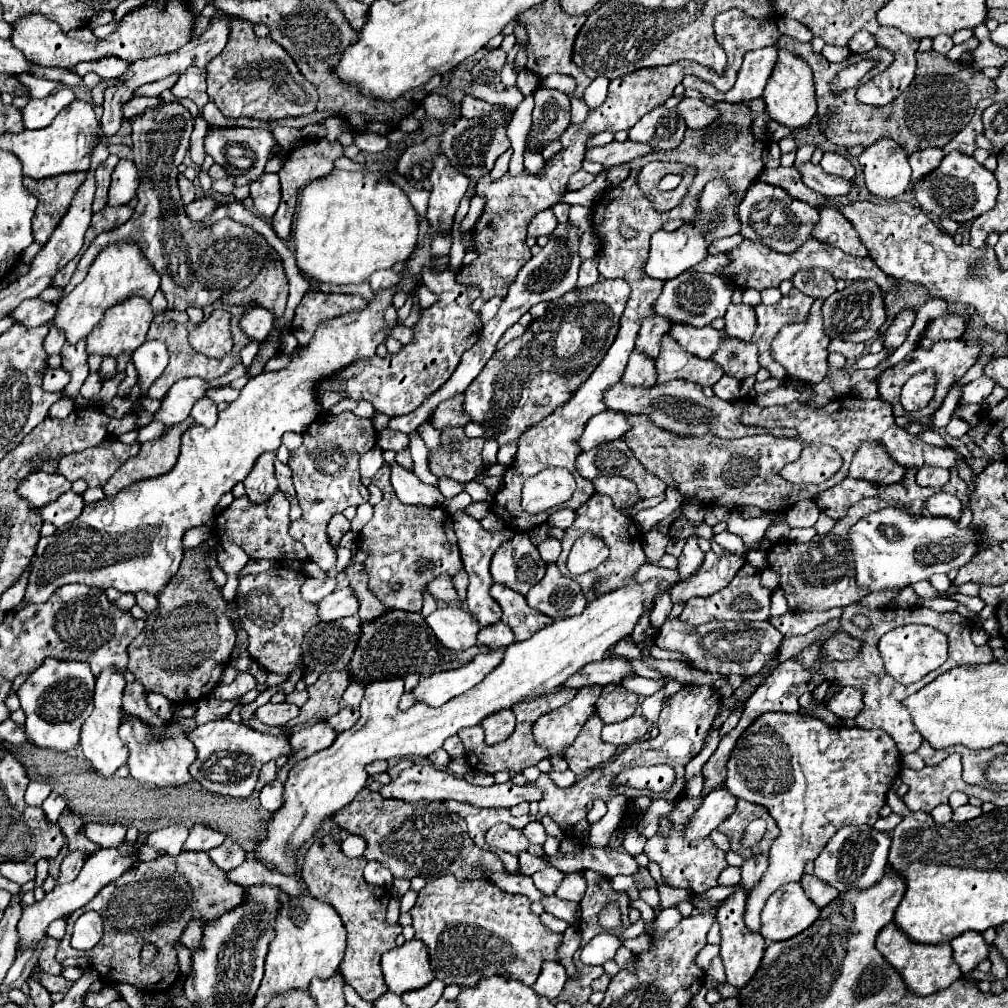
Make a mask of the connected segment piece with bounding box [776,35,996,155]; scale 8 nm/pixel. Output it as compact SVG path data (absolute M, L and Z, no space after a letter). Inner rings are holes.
M782 35L776 41L776 47L796 53L798 57L806 59L806 63L812 67L814 81L816 81L818 115L826 115L828 109L836 111L834 119L830 121L830 125L822 133L828 137L828 141L832 141L836 147L842 147L842 149L848 149L852 145L868 147L876 139L880 139L882 135L892 137L894 141L898 141L908 151L908 155L914 153L916 149L924 149L924 147L944 147L960 129L964 129L968 125L968 121L974 115L974 109L976 109L978 101L988 99L996 93L994 83L988 77L980 75L980 71L976 71L974 67L970 67L966 63L960 63L960 61L948 61L944 55L940 55L936 51L926 51L926 53L916 53L916 61L918 61L916 77L908 85L908 89L902 91L892 103L888 103L884 107L874 107L874 105L860 103L856 99L856 92L860 85L882 73L892 64L885 62L888 61L885 55L886 49L877 45L868 53L851 54L842 63L830 63L820 53L814 53L810 43L802 43L802 41L792 39L788 35ZM862 59L871 59L878 63L866 77L859 81L856 87L841 93L832 93L830 91L832 77L836 77L836 73L840 69L844 69L848 65L854 65Z

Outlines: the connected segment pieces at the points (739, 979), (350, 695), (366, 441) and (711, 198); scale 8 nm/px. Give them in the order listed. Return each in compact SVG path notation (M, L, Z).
M734 885L734 893L728 895L720 907L716 909L716 921L720 923L720 933L722 933L722 943L720 943L720 957L724 961L724 969L726 969L726 981L734 987L742 987L746 985L752 975L756 973L760 959L764 957L764 937L760 933L752 933L752 929L748 929L744 925L744 905L746 905L746 889L742 889L740 885Z
M348 685L348 689L344 691L344 703L348 705L348 707L358 707L360 705L360 701L362 701L362 697L364 697L364 687L360 687L360 685Z
M342 411L338 415L320 413L304 431L302 445L290 453L288 465L292 469L302 517L290 523L288 533L292 533L292 539L306 547L308 557L324 571L336 567L336 551L328 545L328 537L324 537L326 523L334 513L342 513L350 505L362 505L368 501L368 489L360 483L358 461L376 445L376 437L372 419L360 419L350 411Z
M714 177L710 183L704 185L702 193L698 195L698 209L696 219L684 223L676 231L664 231L663 229L654 232L650 237L650 251L644 265L644 271L654 279L672 279L686 269L698 265L702 259L708 257L708 249L712 241L730 237L734 233L740 233L740 217L738 217L738 205L736 205L736 193L730 189L728 179Z

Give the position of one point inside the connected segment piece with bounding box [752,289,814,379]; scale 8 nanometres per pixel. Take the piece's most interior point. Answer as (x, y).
(794, 306)

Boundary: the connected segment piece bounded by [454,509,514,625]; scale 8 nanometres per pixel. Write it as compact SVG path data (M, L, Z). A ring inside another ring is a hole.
M458 509L454 513L454 533L458 537L458 547L460 547L460 555L462 555L464 569L468 573L468 577L470 577L468 597L466 597L468 609L478 619L480 625L492 625L492 623L500 621L502 609L500 609L500 605L490 595L490 587L494 583L492 581L492 575L490 575L490 559L492 559L492 553L500 547L500 543L504 543L504 541L508 541L508 539L514 537L514 531L512 529L502 529L498 533L490 533L490 531L486 531L480 525L480 521L476 521L468 513L464 513L464 509Z

